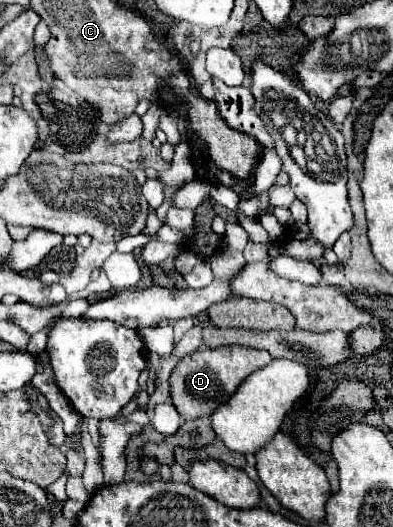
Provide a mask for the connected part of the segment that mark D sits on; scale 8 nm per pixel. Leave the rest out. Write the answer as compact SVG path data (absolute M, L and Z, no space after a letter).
M226 345L218 349L200 349L194 353L184 355L172 369L170 375L170 397L178 411L178 415L188 421L202 415L210 415L214 407L218 407L222 401L226 401L236 387L242 383L246 375L250 375L254 369L260 369L270 361L270 353L262 349L242 347L242 345Z

